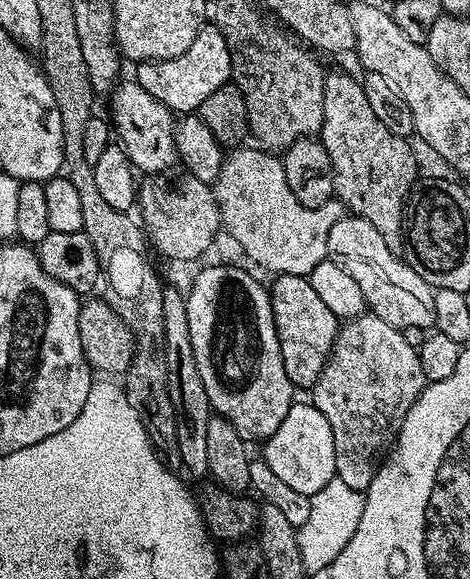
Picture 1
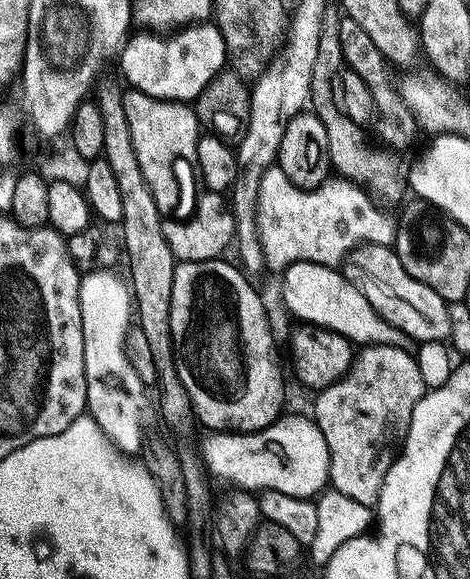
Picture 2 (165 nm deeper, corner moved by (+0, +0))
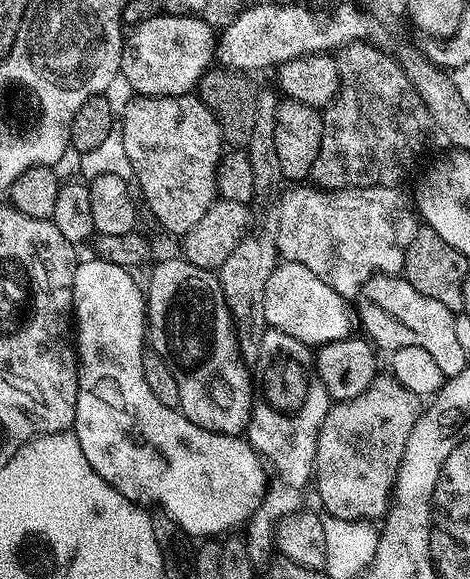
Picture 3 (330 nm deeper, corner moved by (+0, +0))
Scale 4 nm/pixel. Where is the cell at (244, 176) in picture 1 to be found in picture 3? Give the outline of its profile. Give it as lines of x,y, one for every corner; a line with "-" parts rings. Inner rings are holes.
292,186
288,193
280,200
280,221
276,224
276,234
274,234
274,241
277,253
285,261
292,261
294,263
301,263
302,266
306,266
307,269
313,271
314,274
326,282
330,286
331,290
334,290
338,295
345,298
359,297
361,288
369,280
371,276
377,274
382,276
394,276
403,273
404,259
406,258
406,250
410,246
410,242
414,242
416,237
416,229
418,227
418,212
414,207
413,201
401,190
399,187
395,188
343,188
337,192
325,192
319,190
314,186

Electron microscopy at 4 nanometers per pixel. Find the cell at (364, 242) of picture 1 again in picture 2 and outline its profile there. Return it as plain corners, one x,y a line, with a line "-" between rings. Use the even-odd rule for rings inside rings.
361,244
352,249
346,257
346,275
362,294
368,292
366,299
370,305
380,308
378,314
391,326
404,331
410,338
419,342
430,340
447,341
450,334
450,314
448,304
430,286
410,278
406,266
396,257
395,251
386,244

